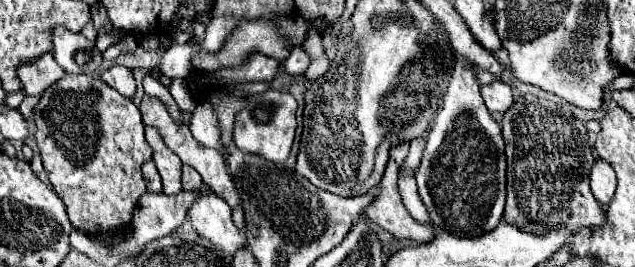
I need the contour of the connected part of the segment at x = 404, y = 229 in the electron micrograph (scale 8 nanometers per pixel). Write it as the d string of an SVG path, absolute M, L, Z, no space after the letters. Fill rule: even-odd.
M400 142L396 146L392 146L390 150L390 160L386 164L386 172L382 176L382 182L380 182L380 194L376 194L376 198L372 200L372 206L368 206L366 210L366 216L376 222L378 226L382 226L384 230L388 230L394 238L398 240L410 240L414 244L424 244L424 242L430 242L434 238L434 226L428 224L428 226L420 226L420 222L416 222L408 210L404 208L402 204L402 198L398 194L398 168L400 168L400 162L404 162L404 158L408 156L408 142Z

